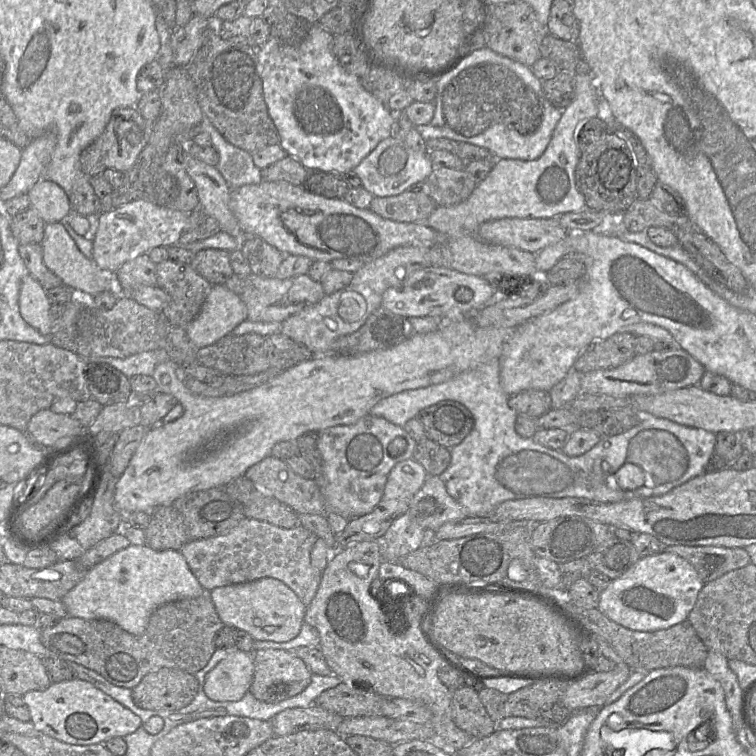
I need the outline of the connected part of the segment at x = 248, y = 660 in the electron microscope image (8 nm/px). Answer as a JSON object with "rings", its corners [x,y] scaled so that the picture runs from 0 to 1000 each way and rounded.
{"rings":[[[304,858],[272,892],[270,915],[283,927],[315,927],[331,911],[335,892],[335,862]]]}

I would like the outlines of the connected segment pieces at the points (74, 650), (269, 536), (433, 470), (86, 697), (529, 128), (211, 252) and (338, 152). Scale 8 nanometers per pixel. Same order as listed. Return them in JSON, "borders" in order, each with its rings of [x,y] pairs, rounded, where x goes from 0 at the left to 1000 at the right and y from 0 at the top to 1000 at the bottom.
{"borders":[[[[270,783],[262,790],[226,795],[208,803],[198,813],[192,835],[185,840],[168,836],[147,820],[90,813],[74,827],[54,832],[54,849],[70,868],[124,886],[153,907],[175,911],[194,890],[213,882],[235,884],[254,892],[271,882],[287,857],[283,845],[295,827],[278,784]]],[[[324,684],[304,702],[288,709],[250,714],[238,726],[254,758],[271,780],[321,771],[347,763],[373,769],[409,802],[425,770],[425,758],[411,747],[410,733],[421,710],[398,694],[377,700]]],[[[563,578],[552,585],[545,607],[560,616],[566,630],[581,630],[594,616],[597,599],[595,594]]],[[[101,896],[69,902],[61,911],[37,914],[29,922],[49,966],[93,984],[138,983],[149,975],[165,975],[187,959],[187,950],[172,938],[122,903]]],[[[636,82],[610,94],[585,124],[589,165],[626,181],[655,164],[668,164],[689,177],[709,175],[718,161],[718,136],[708,120],[677,91],[663,83]]],[[[272,329],[261,333],[253,352],[280,377],[295,377],[308,364],[304,335],[291,329]]],[[[422,30],[411,32],[405,49],[397,57],[374,57],[357,49],[347,62],[340,65],[341,98],[347,108],[349,134],[353,139],[356,153],[366,169],[370,183],[369,192],[373,197],[382,206],[396,212],[407,226],[425,225],[434,229],[454,230],[475,218],[505,185],[517,181],[521,157],[512,140],[484,120],[472,101],[460,97],[448,85],[439,70],[439,54],[440,46],[426,37]]]]}

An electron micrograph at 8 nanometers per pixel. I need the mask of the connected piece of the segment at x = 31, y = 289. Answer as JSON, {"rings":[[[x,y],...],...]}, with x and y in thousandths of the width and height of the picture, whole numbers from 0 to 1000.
{"rings":[[[41,364],[29,369],[25,388],[26,417],[54,442],[67,444],[73,429],[65,418],[66,399],[54,376]]]}

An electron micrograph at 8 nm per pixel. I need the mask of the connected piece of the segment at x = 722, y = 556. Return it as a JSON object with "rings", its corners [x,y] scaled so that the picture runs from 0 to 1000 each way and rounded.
{"rings":[[[893,721],[882,722],[878,730],[896,733],[909,741],[931,772],[993,745],[984,725]]]}

